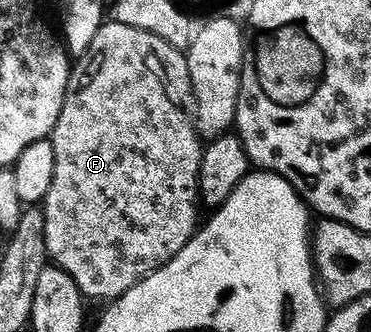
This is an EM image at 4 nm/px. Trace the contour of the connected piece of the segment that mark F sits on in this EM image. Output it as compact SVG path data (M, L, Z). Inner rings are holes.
M113 19L103 20L102 26L92 35L92 43L83 53L77 54L70 70L68 87L64 95L64 103L60 107L60 115L56 119L56 127L51 131L49 141L56 155L56 168L52 171L52 184L48 186L48 195L40 203L44 215L44 243L47 258L59 265L68 275L72 275L72 283L82 292L83 298L101 303L109 303L123 297L137 281L143 281L152 271L156 271L164 263L168 263L190 242L200 225L198 209L198 168L204 148L203 138L198 135L198 126L194 124L194 92L192 79L188 75L188 63L183 50L172 43L165 42L152 31L141 30Z

